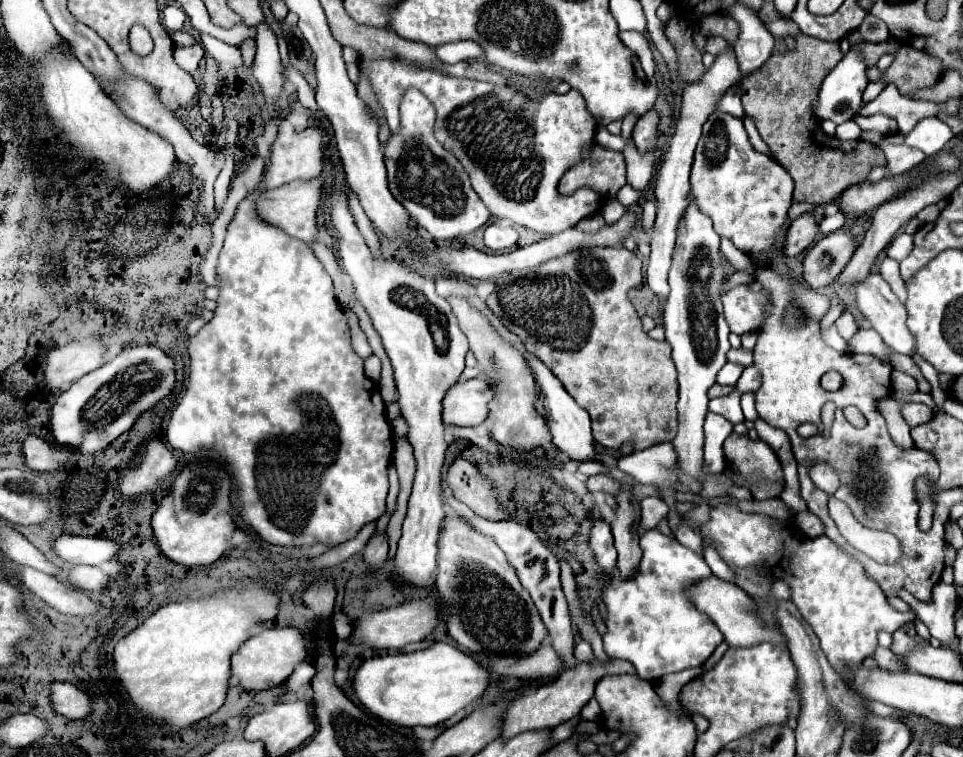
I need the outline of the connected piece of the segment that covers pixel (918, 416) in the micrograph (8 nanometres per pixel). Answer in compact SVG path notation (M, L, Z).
M907 403L903 407L903 417L911 427L915 427L915 425L927 423L933 417L933 411L923 403Z

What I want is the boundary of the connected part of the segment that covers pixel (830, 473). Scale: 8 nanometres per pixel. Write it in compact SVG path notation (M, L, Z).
M825 461L811 467L811 479L819 489L823 489L829 495L833 495L839 489L839 477L837 477L835 469Z

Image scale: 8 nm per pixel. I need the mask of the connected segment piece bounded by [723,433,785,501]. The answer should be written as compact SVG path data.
M735 433L729 435L729 439L723 445L725 457L729 467L745 477L759 477L751 479L753 487L751 493L755 499L773 499L779 497L783 491L783 467L779 463L779 457L775 451L761 439L749 439L747 435L735 437Z

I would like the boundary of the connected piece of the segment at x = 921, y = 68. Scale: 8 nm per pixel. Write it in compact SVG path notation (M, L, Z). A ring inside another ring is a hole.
M903 45L899 51L901 53L895 55L891 67L885 73L879 73L877 67L871 67L867 71L869 81L885 79L885 83L895 83L899 93L907 95L913 89L931 87L941 79L941 63L935 57L909 45Z

